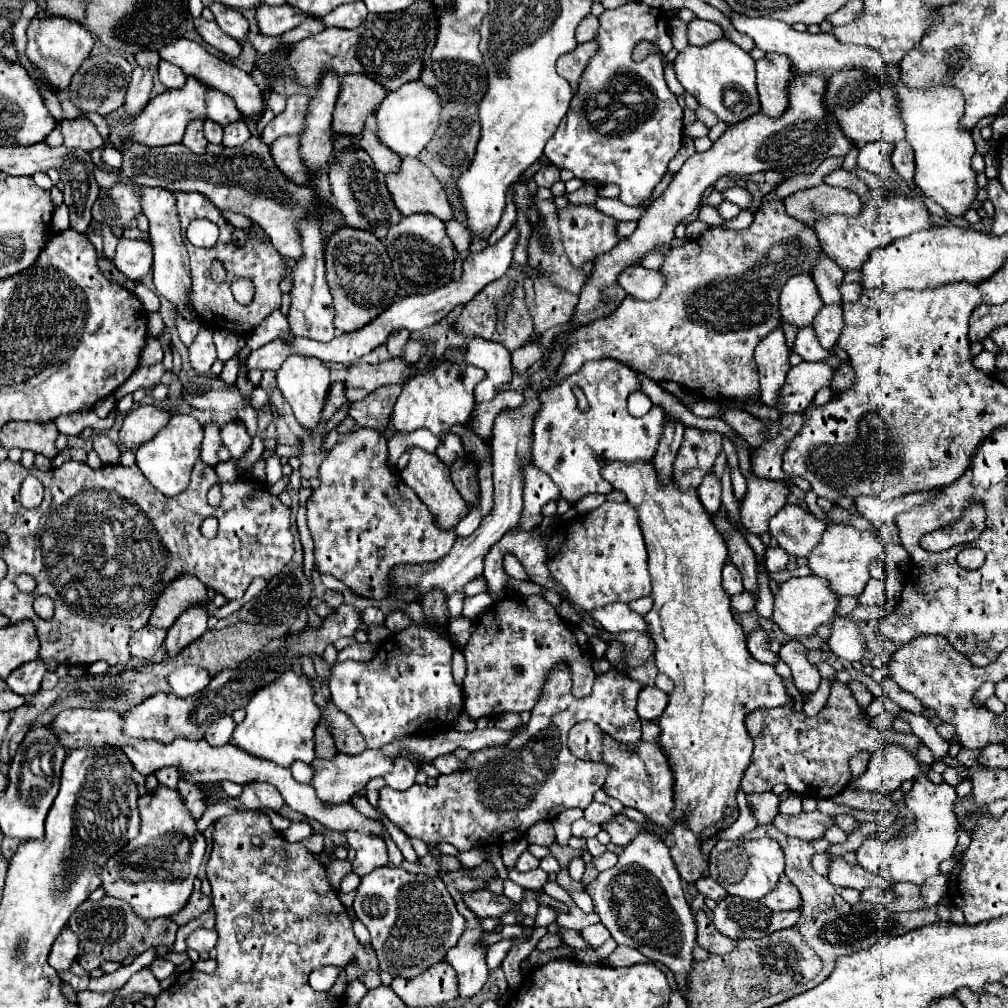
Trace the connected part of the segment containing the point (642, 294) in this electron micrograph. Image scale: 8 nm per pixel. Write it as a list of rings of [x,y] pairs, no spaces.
[[[628,266],[624,272],[620,272],[618,284],[636,300],[654,300],[660,296],[664,278],[660,272],[646,270],[642,266]]]

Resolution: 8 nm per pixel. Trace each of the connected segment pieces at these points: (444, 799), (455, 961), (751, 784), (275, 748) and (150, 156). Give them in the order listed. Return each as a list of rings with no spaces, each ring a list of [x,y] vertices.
[[[558,664],[548,672],[548,680],[544,680],[544,688],[540,692],[538,704],[532,708],[532,718],[524,726],[524,732],[512,740],[512,744],[500,744],[492,748],[482,748],[480,752],[472,752],[466,758],[464,772],[454,772],[450,776],[440,776],[436,780],[436,786],[420,786],[414,784],[412,788],[398,792],[388,786],[380,790],[378,798],[378,810],[386,814],[386,818],[396,824],[406,836],[420,838],[426,844],[440,844],[448,842],[456,850],[472,850],[480,846],[502,846],[506,842],[520,840],[528,826],[540,820],[554,820],[562,810],[568,808],[586,808],[594,792],[598,792],[606,780],[608,768],[602,762],[578,762],[572,760],[572,754],[566,746],[566,738],[570,728],[576,722],[592,720],[596,722],[606,734],[610,734],[614,740],[622,744],[636,744],[642,736],[640,730],[640,718],[636,714],[636,700],[642,690],[642,684],[628,676],[610,668],[606,674],[598,674],[594,682],[594,688],[590,696],[584,700],[578,700],[570,694],[572,688],[572,676],[568,664]]]
[[[440,874],[448,886],[448,892],[456,900],[456,906],[460,914],[466,918],[466,932],[458,940],[456,948],[448,952],[446,962],[452,964],[458,976],[458,992],[462,998],[472,998],[476,992],[482,990],[482,986],[488,980],[488,968],[486,968],[486,948],[478,946],[478,940],[482,936],[482,928],[478,924],[478,918],[464,906],[460,900],[460,892],[454,888],[452,880],[446,874]]]
[[[832,682],[828,702],[814,718],[808,718],[802,710],[796,712],[794,702],[790,702],[772,710],[750,712],[746,716],[746,728],[754,740],[754,752],[742,776],[740,788],[744,792],[768,792],[782,782],[798,796],[834,798],[850,782],[848,760],[856,752],[876,752],[894,742],[916,754],[922,744],[914,734],[898,734],[894,730],[878,732],[870,728],[870,720],[860,714],[850,688],[842,682]]]
[[[288,668],[272,684],[254,692],[246,706],[246,718],[236,726],[232,742],[248,754],[272,760],[278,766],[288,768],[296,760],[310,764],[314,760],[314,728],[322,720],[314,694],[314,686],[304,674]]]
[[[250,138],[248,144],[236,148],[224,148],[224,152],[208,162],[206,154],[194,154],[184,144],[170,144],[160,148],[146,148],[132,144],[122,152],[124,164],[120,174],[96,172],[100,188],[110,188],[116,176],[128,176],[142,186],[158,186],[170,192],[200,192],[214,202],[218,210],[230,210],[248,216],[254,224],[260,224],[270,242],[284,258],[298,260],[302,256],[300,238],[296,232],[296,220],[314,210],[314,192],[310,188],[288,182],[270,158],[270,148],[260,138]]]

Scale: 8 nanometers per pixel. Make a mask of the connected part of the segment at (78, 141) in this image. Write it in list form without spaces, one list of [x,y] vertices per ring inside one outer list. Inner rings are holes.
[[[74,118],[74,120],[58,120],[58,128],[64,136],[66,148],[82,148],[82,150],[96,150],[104,146],[102,136],[98,134],[96,126],[88,118]]]

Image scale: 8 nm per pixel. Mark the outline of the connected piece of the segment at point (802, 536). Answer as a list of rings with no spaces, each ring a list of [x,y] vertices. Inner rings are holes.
[[[786,504],[778,510],[768,524],[770,536],[792,556],[808,556],[808,552],[820,542],[826,524],[806,512],[802,506]]]

